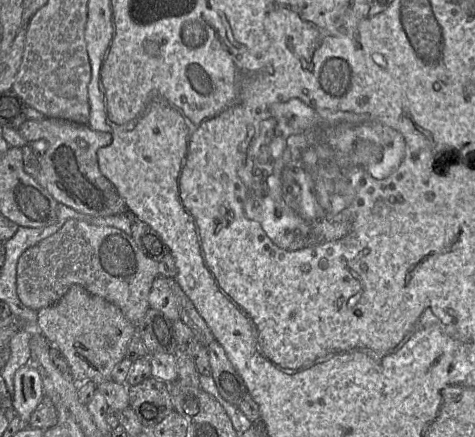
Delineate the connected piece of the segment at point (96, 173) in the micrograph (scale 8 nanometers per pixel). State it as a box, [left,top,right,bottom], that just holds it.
[18,117,128,217]

